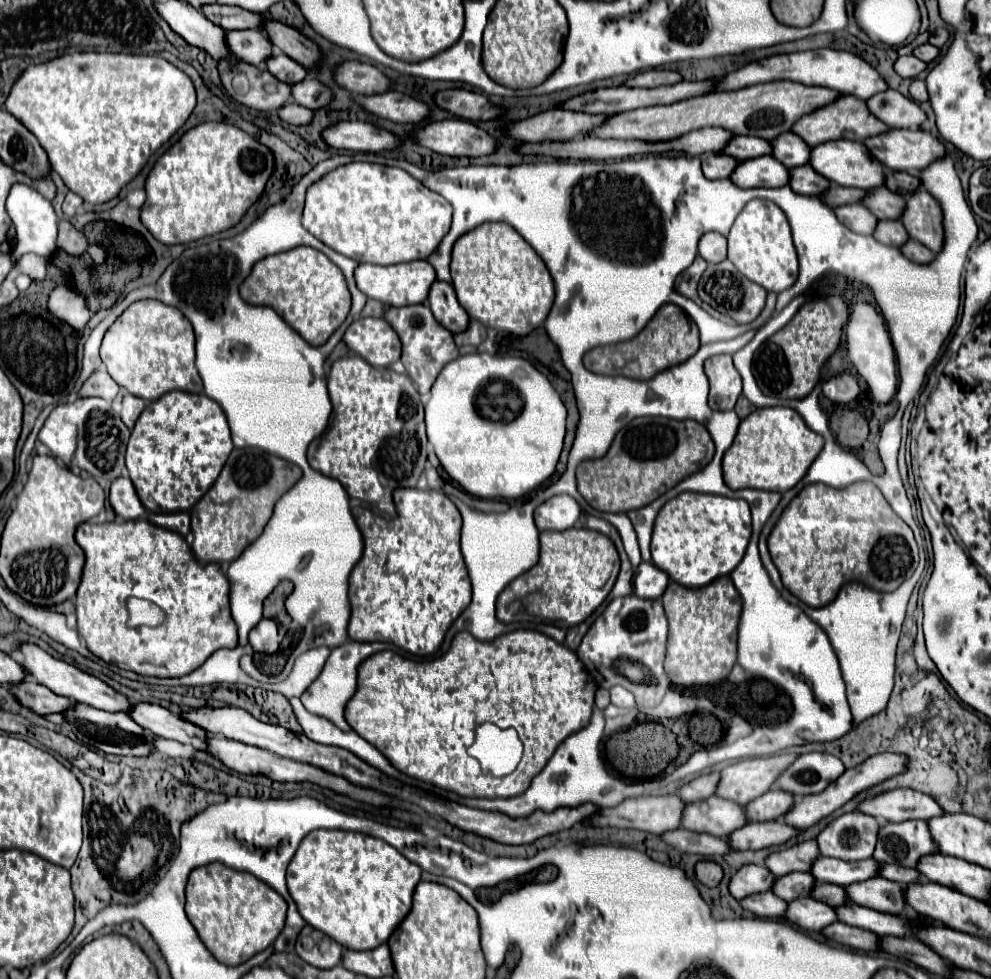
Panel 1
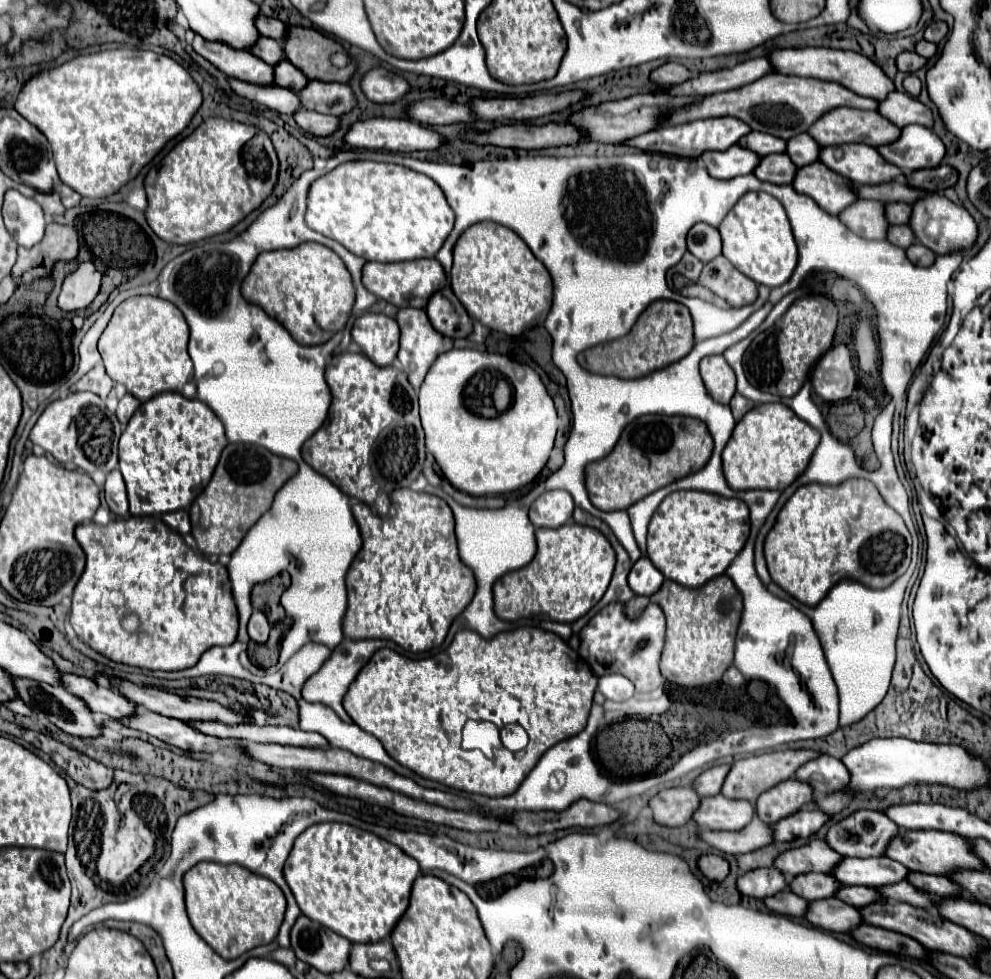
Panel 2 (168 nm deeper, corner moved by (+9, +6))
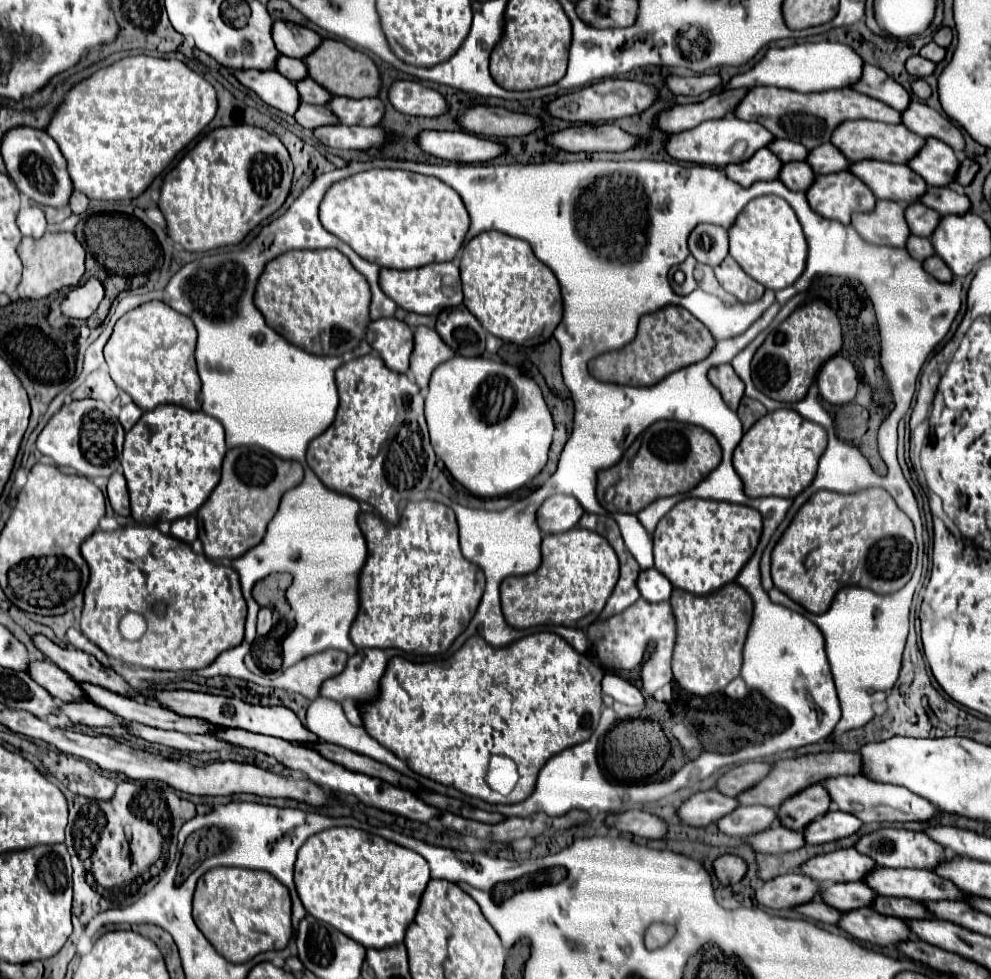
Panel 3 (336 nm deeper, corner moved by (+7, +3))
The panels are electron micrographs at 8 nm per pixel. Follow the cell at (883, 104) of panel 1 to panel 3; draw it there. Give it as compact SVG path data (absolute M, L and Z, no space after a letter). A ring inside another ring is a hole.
M911 100L911 104L901 112L901 124L921 138L933 136L951 146L955 152L963 150L963 136L955 124L919 100Z

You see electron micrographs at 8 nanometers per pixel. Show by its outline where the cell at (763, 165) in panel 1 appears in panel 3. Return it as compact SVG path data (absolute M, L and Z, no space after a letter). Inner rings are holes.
M785 162L779 172L779 180L789 188L789 190L799 190L805 192L807 186L811 186L815 174L807 162Z

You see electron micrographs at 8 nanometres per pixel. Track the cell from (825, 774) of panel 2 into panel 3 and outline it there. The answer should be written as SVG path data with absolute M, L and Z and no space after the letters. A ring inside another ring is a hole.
M861 774L857 776L833 776L821 782L839 810L857 816L861 822L907 822L907 820L931 820L935 806L925 798L909 792L903 786L873 782Z

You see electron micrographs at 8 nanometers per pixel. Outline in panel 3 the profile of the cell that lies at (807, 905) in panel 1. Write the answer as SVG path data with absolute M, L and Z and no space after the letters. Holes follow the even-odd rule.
M869 906L841 912L837 926L853 938L877 946L893 946L913 936L901 918L883 916Z

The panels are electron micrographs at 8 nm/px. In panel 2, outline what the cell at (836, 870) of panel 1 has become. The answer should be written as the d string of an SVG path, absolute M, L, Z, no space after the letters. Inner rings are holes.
M889 857L877 859L843 859L833 875L843 885L865 885L865 887L885 887L891 883L905 881L909 869Z

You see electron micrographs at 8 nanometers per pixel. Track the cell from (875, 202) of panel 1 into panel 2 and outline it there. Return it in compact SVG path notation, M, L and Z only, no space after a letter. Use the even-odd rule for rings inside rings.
M887 203L885 215L891 225L907 225L911 217L911 205L907 203Z

